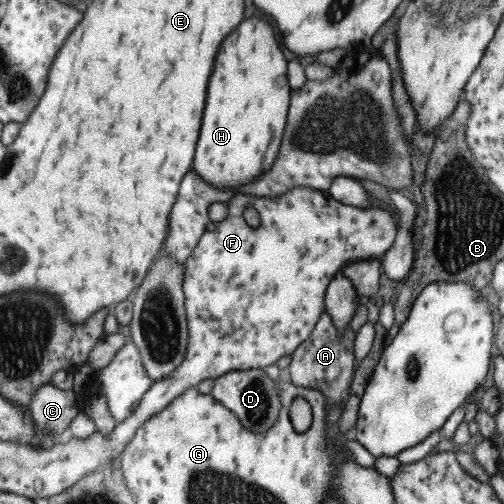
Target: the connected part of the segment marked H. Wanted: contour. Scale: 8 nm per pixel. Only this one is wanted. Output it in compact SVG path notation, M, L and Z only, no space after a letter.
M245 15L243 24L223 38L207 81L205 112L190 167L202 180L232 189L270 168L288 111L287 63L273 28L259 16Z

